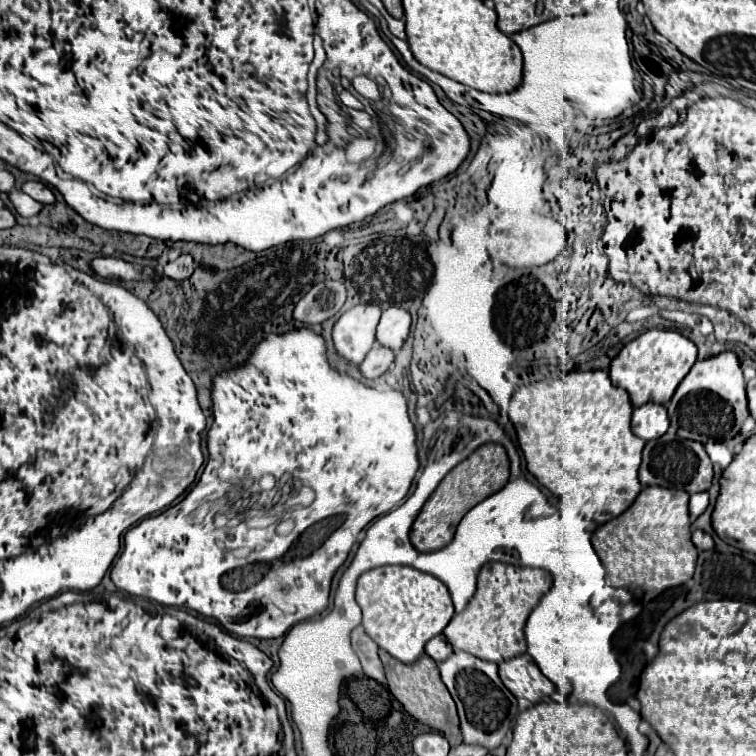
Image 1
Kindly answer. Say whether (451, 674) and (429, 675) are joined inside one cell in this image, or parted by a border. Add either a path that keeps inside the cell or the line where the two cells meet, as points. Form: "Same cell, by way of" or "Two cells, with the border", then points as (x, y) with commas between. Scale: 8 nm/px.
Two cells, with the border (441, 675), (443, 683), (447, 686), (453, 701), (456, 703), (462, 742)

